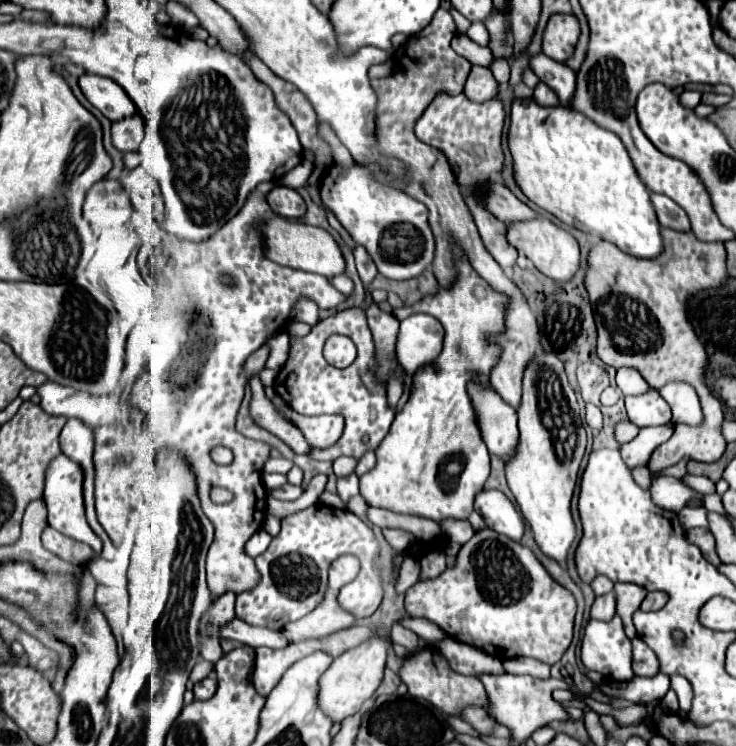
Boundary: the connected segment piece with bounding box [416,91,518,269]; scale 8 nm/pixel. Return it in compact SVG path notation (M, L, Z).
M442 91L434 97L434 101L426 107L422 117L416 121L416 137L446 155L456 175L456 181L462 187L464 201L474 217L474 223L478 227L486 251L496 259L500 267L508 269L514 267L518 251L514 245L508 243L506 237L508 227L486 209L486 187L490 183L490 177L492 173L500 173L504 165L504 155L500 147L504 121L506 121L506 111L502 99L498 97L484 103L474 103L464 93L450 95Z

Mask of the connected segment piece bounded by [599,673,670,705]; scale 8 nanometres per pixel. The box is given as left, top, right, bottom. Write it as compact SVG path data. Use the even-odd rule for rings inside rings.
M656 673L654 677L634 677L626 689L613 689L607 683L599 686L599 691L607 696L626 699L630 703L642 703L642 705L660 701L668 689L670 689L670 677L664 673Z

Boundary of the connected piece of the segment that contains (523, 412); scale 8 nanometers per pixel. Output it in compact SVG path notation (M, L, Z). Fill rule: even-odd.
M538 349L532 365L524 373L522 405L518 409L520 445L518 453L506 465L506 479L516 503L528 521L542 553L566 567L568 551L576 539L572 517L572 495L576 489L578 469L586 449L586 431L580 419L580 407L568 385L562 361Z

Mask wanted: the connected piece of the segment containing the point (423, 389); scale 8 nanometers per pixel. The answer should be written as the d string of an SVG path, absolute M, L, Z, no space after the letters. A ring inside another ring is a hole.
M460 245L452 247L452 261L456 267L456 279L450 287L438 287L438 293L422 297L418 303L396 309L394 315L402 321L414 313L428 313L436 317L446 335L444 335L444 347L440 355L420 367L414 375L412 393L406 401L406 405L396 415L388 437L380 443L376 449L376 467L360 477L360 495L368 501L372 507L390 509L396 513L408 513L408 515L420 515L434 521L442 521L448 517L454 519L468 519L470 511L474 509L474 497L484 491L484 483L490 475L490 455L486 449L486 443L482 441L482 433L478 427L478 415L474 409L474 403L468 395L468 383L478 381L482 385L490 383L492 369L500 361L502 347L496 339L506 331L506 307L510 303L510 297L492 289L470 265L464 249Z

